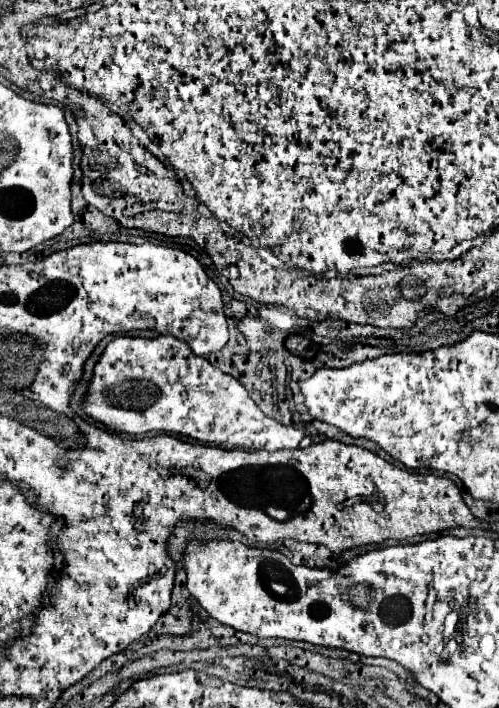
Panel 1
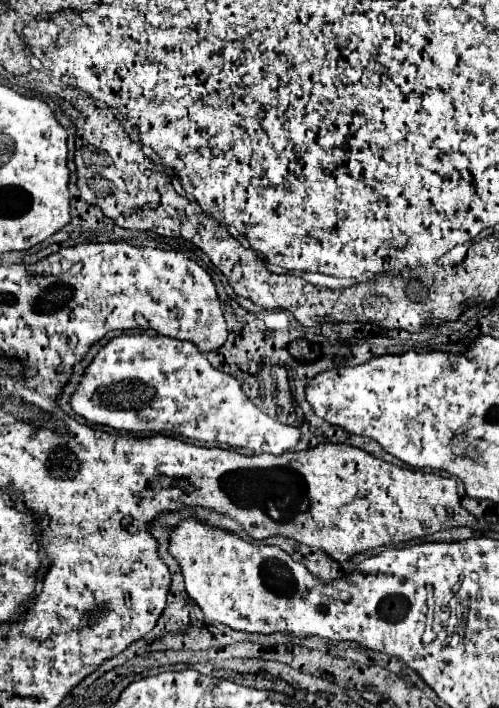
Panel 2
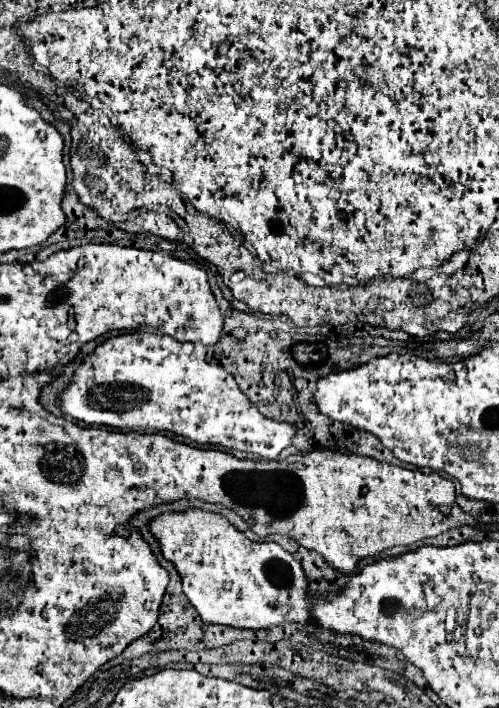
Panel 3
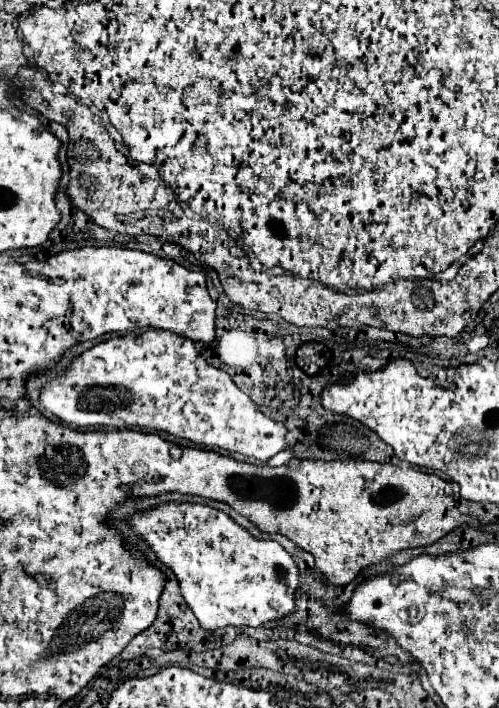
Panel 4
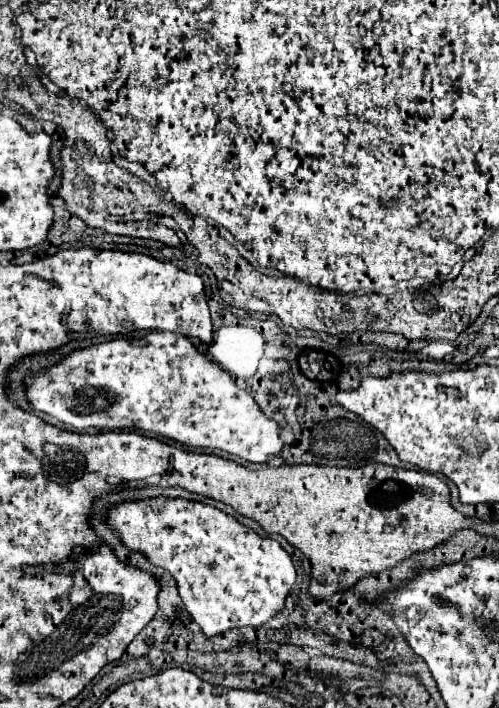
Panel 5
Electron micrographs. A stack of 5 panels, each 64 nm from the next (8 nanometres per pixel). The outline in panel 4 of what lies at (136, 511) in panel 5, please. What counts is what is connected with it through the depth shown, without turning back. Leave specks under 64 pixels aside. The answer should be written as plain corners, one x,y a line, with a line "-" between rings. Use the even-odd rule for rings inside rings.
170,502
170,504
160,504
158,508
152,508
152,510
134,514
134,516
130,518
130,526
132,526
142,538
146,538
146,540
150,542
152,550
156,552
156,556
158,556
166,566
170,566
170,568
174,570
174,574
176,574
176,578
178,578
178,582
180,582
180,588
182,588
182,596
184,596
186,604
192,608
194,616
198,618
198,622
200,622
200,626
202,626
204,630
216,630
216,628
224,628
224,626
252,626
252,628
256,628
256,626
262,626
264,622
274,622
274,620
280,620
280,618
284,618
284,616
290,616
290,614
296,610
294,594
296,594
296,588
298,588
298,584
300,584
300,570
298,570
294,558
292,558
276,540
256,540
254,536
250,536
248,530
244,530
242,526
238,526
228,514
224,514
224,512
216,510
216,508
210,508
210,506
206,506
206,504
188,504
188,502
186,502
186,504
174,504
174,502

